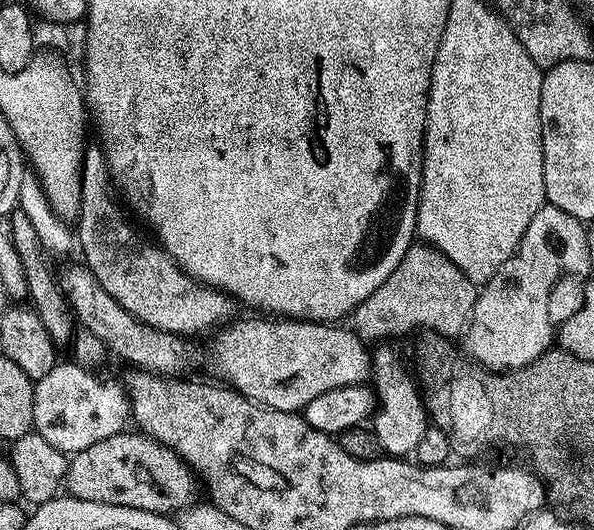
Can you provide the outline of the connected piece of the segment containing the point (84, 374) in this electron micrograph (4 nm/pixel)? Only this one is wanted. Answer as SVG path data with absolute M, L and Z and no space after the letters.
M70 361L55 362L53 369L44 378L34 383L34 400L32 401L32 417L34 418L33 430L48 445L67 453L83 451L88 445L96 445L104 441L104 437L123 434L125 423L128 423L130 404L121 386L114 383L101 383L97 374L91 373L85 367L79 367L77 363Z

